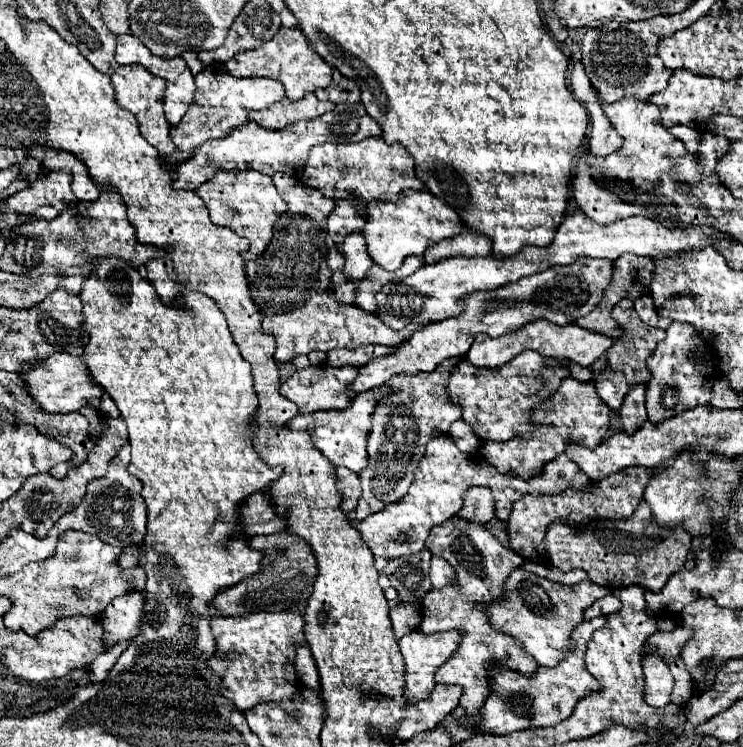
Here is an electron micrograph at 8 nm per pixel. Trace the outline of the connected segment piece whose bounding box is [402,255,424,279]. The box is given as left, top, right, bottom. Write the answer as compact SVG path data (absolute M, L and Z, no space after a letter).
M412 255L406 257L406 261L404 261L404 265L402 265L402 279L408 277L410 273L414 273L422 263L424 263L424 257L416 257L416 255L414 255L414 257L412 257Z

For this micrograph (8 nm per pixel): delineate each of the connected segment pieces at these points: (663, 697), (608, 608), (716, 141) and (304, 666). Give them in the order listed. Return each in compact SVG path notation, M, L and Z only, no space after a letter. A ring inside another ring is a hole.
M648 655L648 659L642 661L644 667L644 693L646 693L646 703L652 707L664 707L670 703L670 691L674 687L672 673L664 661L658 659L658 655Z
M606 595L602 599L596 599L586 611L584 611L584 619L594 619L598 615L610 615L614 611L618 611L622 607L622 603L614 597L614 595Z
M704 133L698 153L700 153L700 159L704 163L704 175L710 175L716 167L716 161L724 155L724 137Z
M300 643L296 649L296 673L306 689L314 689L314 693L320 693L320 679L318 679L316 663L306 643Z

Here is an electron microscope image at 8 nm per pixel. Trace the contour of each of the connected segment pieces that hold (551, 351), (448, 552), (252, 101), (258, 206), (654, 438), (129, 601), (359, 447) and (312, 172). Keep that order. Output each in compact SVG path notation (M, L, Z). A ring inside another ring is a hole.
M536 319L526 327L520 327L518 331L510 331L506 335L500 337L490 337L490 335L476 335L474 343L470 347L470 351L466 353L466 359L476 365L476 367L486 367L486 369L496 369L506 365L510 359L514 359L518 353L532 349L538 351L542 355L550 355L550 357L558 357L558 359L570 359L582 367L590 367L594 365L594 361L604 355L610 345L614 341L610 337L586 331L578 325L554 325L554 323L546 323L546 319Z
M452 517L446 523L430 529L430 535L426 539L426 549L432 555L444 557L456 571L458 587L444 587L442 591L432 591L422 601L422 623L418 625L418 631L422 633L442 633L450 629L462 631L462 643L458 645L458 651L442 663L442 667L436 671L438 683L448 685L460 685L463 689L460 697L460 705L470 713L478 715L478 709L484 705L484 699L488 697L488 685L486 685L486 667L490 661L504 661L506 667L516 669L524 675L532 675L538 667L538 663L522 653L520 645L500 633L494 631L486 619L486 613L476 607L476 601L490 601L498 599L502 595L502 583L510 575L512 569L520 567L524 561L516 551L504 547L484 525L470 523L460 517Z
M209 65L196 77L196 97L176 127L170 127L170 137L180 151L192 151L208 139L224 137L228 129L248 121L250 109L266 109L284 97L282 83L274 79L234 79L224 65Z
M244 171L240 177L244 177L244 183L240 181L238 205L222 207L222 219L214 219L214 223L230 227L236 235L246 237L250 241L250 249L246 253L242 253L242 257L246 261L250 261L250 259L256 259L258 255L262 255L262 251L270 243L270 239L272 239L272 223L282 211L286 211L286 203L282 201L280 193L276 191L276 185L272 181L272 177L262 175L258 171Z
M666 419L662 423L652 423L646 421L640 431L634 433L626 433L626 431L618 431L616 435L612 435L610 439L606 439L604 443L600 443L594 449L586 449L582 445L566 445L566 455L570 459L574 459L574 463L578 463L578 467L588 475L588 479L592 481L600 481L606 475L612 475L616 471L622 471L624 467L630 465L640 465L640 467L658 467L660 463L672 459L672 447L670 447L670 439L668 433L672 431L672 427L664 425Z
M130 589L126 595L114 599L102 617L106 649L112 649L118 643L130 643L138 635L138 625L142 625L142 607L146 605L144 593Z
M382 385L382 389L370 389L360 393L358 397L354 397L350 401L350 407L344 411L316 411L314 415L306 415L306 417L294 417L292 421L288 421L282 429L298 429L298 431L308 431L314 441L316 441L316 449L334 465L342 465L348 467L350 471L360 473L366 463L368 463L368 453L366 453L366 435L370 429L370 417L374 411L376 401L386 393L386 385Z
M370 137L350 145L324 143L310 151L310 159L304 165L302 181L308 187L318 189L324 197L346 199L348 195L360 197L362 203L372 199L396 201L404 189L424 189L424 183L414 173L414 159L400 143L388 145L382 137Z

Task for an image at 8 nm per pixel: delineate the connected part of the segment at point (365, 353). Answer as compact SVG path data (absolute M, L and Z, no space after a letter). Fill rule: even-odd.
M366 345L362 349L334 349L328 353L328 359L334 363L330 367L346 367L346 365L366 365L374 357L382 357L392 353L394 347L384 345Z

